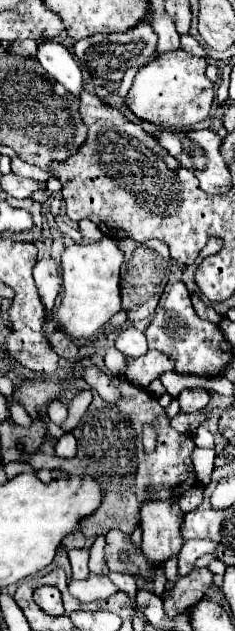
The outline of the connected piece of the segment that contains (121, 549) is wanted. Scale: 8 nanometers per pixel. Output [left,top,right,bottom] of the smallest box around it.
[105,529,163,581]

